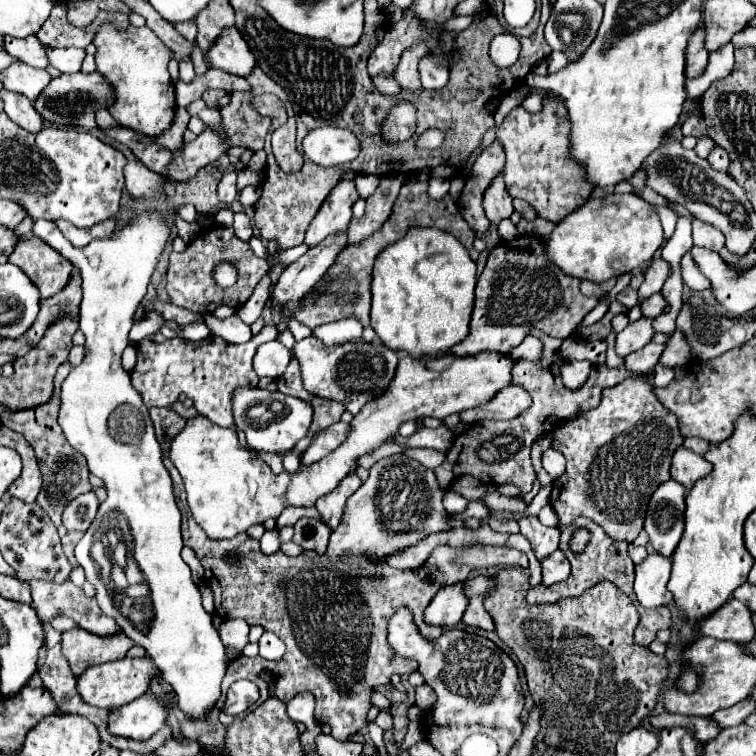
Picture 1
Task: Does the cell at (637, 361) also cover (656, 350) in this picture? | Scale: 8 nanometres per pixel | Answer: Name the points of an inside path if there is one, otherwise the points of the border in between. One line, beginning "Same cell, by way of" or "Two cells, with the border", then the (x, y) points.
Same cell, by way of (646, 352)

